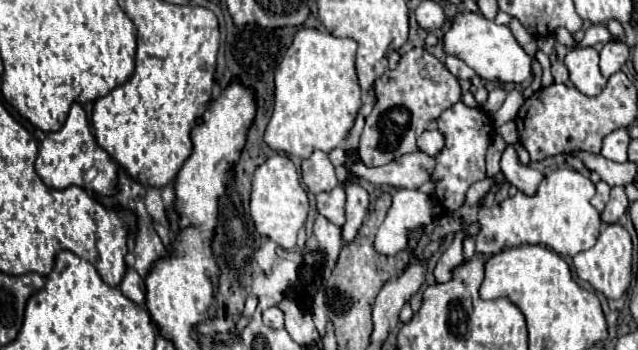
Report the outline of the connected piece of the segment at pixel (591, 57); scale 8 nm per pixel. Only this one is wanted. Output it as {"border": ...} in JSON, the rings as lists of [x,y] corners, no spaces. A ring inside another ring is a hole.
{"border":[[[571,48],[563,62],[569,68],[571,82],[585,96],[597,96],[605,88],[607,80],[599,70],[599,52],[595,48]]]}

